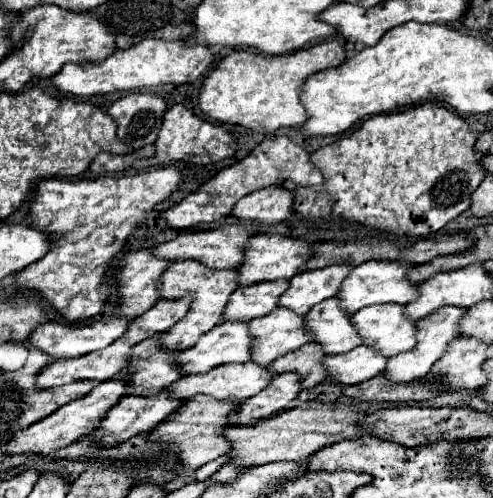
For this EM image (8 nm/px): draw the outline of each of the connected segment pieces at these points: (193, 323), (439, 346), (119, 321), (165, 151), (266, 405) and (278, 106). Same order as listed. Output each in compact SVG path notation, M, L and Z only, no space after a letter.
M195 259L173 263L161 279L161 297L179 299L189 293L189 295L193 295L193 303L191 303L189 313L177 325L173 325L165 335L161 335L161 341L165 341L165 345L169 345L169 349L183 351L187 347L193 347L203 333L209 333L215 325L219 325L223 321L223 311L229 303L229 297L239 285L237 279L239 279L237 269L211 269Z
M449 305L449 307L437 309L429 317L423 317L421 321L417 321L417 327L421 329L421 333L417 335L417 347L413 347L409 353L401 353L401 355L395 355L389 359L389 365L387 365L389 379L403 381L403 383L413 381L413 379L423 379L425 373L429 373L429 369L435 365L435 361L439 361L445 355L449 343L461 335L459 323L461 323L465 313L467 313L467 309Z
M113 315L113 317L105 317L99 319L91 325L75 325L75 323L45 323L41 327L37 327L33 331L33 337L29 337L27 343L41 347L41 351L45 351L47 355L55 357L55 359L69 359L69 357L81 357L85 353L91 351L99 351L105 349L107 345L111 345L113 341L117 341L119 337L125 335L125 331L129 329L131 319L127 319L125 315Z
M173 105L171 109L167 109L167 113L163 115L163 125L159 129L159 137L157 137L155 145L157 145L157 153L151 159L147 159L149 165L171 165L177 161L209 165L209 163L217 163L221 159L231 157L237 149L233 133L229 133L227 129L223 129L217 123L197 117L185 105Z
M297 373L277 375L261 393L239 403L239 407L231 413L231 425L249 425L257 419L277 415L291 405L301 389L303 387Z
M325 41L289 55L263 55L253 51L233 51L203 81L199 109L221 123L243 125L269 133L281 127L301 127L307 111L299 99L305 79L317 71L339 67L347 59L339 41Z

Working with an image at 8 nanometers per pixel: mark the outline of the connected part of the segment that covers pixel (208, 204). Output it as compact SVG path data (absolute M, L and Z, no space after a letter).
M281 135L281 137L265 139L243 161L239 161L233 167L221 169L211 181L207 181L203 187L199 187L197 193L185 197L175 207L169 207L163 213L163 217L165 217L167 225L173 229L191 229L191 227L197 227L199 223L211 223L211 221L217 221L217 219L229 215L233 211L233 205L243 195L269 187L269 185L275 185L275 183L283 183L287 179L291 179L295 185L309 185L311 175L315 171L317 171L317 167L311 163L309 153L303 147L295 145L289 137Z

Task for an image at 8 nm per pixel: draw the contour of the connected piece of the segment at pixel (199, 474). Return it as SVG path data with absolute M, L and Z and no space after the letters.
M227 455L225 457L219 457L219 459L215 459L213 461L209 461L209 463L205 463L205 465L201 465L197 471L195 471L195 479L197 481L201 481L201 479L205 479L205 477L211 477L221 465L225 465L227 463Z

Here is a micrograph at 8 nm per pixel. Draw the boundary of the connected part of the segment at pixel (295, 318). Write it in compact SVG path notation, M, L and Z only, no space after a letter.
M277 307L273 313L253 319L249 325L253 325L253 337L257 337L251 359L259 365L269 365L285 353L315 341L305 327L305 317L287 307Z

